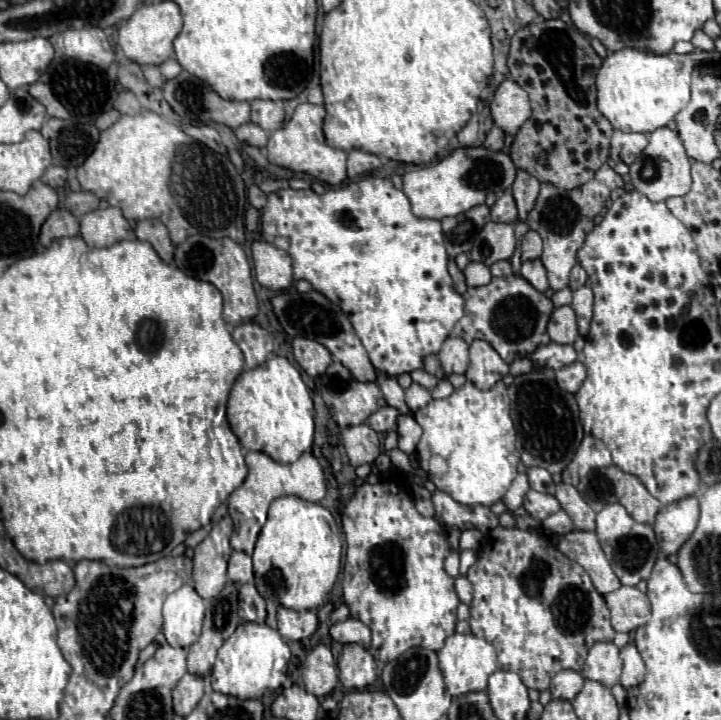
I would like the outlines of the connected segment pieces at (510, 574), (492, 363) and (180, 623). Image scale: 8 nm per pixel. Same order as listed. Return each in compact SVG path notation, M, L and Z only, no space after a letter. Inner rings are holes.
M502 526L494 528L494 530L486 536L486 542L484 542L484 546L482 546L482 550L480 550L480 556L478 556L478 560L470 566L466 578L468 578L468 580L472 582L472 586L474 586L474 600L472 600L472 604L470 604L470 620L468 620L468 622L470 622L470 628L472 628L472 632L474 632L474 636L482 636L484 640L490 640L490 644L492 644L492 646L496 648L496 652L498 652L498 666L500 666L500 670L516 672L528 688L534 688L534 690L538 690L538 692L548 690L550 680L552 680L554 674L558 674L560 670L578 670L578 672L580 672L582 666L584 666L586 654L588 654L588 650L594 646L594 642L612 642L614 636L616 636L614 628L610 628L610 612L608 612L608 606L606 606L606 602L604 602L604 596L596 592L596 588L594 588L592 582L590 582L590 576L588 576L576 562L568 560L558 548L554 548L548 540L540 538L540 536L534 534L534 532L526 532L526 530L520 530L520 528L502 528Z
M484 340L470 344L470 366L466 378L476 388L492 388L498 380L508 374L508 364L498 356L498 352Z
M184 584L180 590L172 592L164 602L164 636L174 648L188 648L198 640L202 630L204 616L204 600L198 592Z

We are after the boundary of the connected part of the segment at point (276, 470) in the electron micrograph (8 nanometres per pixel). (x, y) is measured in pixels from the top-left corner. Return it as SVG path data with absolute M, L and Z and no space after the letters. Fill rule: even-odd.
M248 452L246 466L248 466L248 476L246 476L244 484L240 488L236 488L228 498L228 510L234 520L234 534L232 534L230 544L234 550L252 554L258 532L260 532L262 524L266 522L266 512L268 512L268 506L272 500L286 496L286 494L294 494L308 502L320 502L326 494L326 482L324 482L324 472L322 472L318 460L310 452L304 452L292 464L280 464L262 452Z

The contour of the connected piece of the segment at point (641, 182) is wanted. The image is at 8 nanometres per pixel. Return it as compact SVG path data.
M658 128L648 138L648 148L638 156L638 160L630 166L630 178L638 192L642 192L652 202L664 202L672 196L684 196L690 186L690 158L682 146L682 140L670 128Z

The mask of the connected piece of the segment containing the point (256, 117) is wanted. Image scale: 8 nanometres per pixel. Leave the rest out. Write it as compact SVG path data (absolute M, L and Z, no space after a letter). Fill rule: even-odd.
M252 100L252 122L272 132L284 126L284 106L272 100Z

